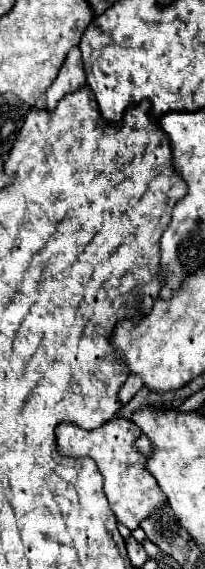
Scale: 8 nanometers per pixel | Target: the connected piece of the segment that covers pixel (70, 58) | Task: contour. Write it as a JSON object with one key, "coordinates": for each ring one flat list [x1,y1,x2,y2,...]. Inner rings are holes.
{"coordinates":[[73,48,67,54,55,82,47,90,47,110,53,110,65,94,81,88,83,84,85,84,85,74,83,74,83,64,81,64,81,52,79,48]]}

